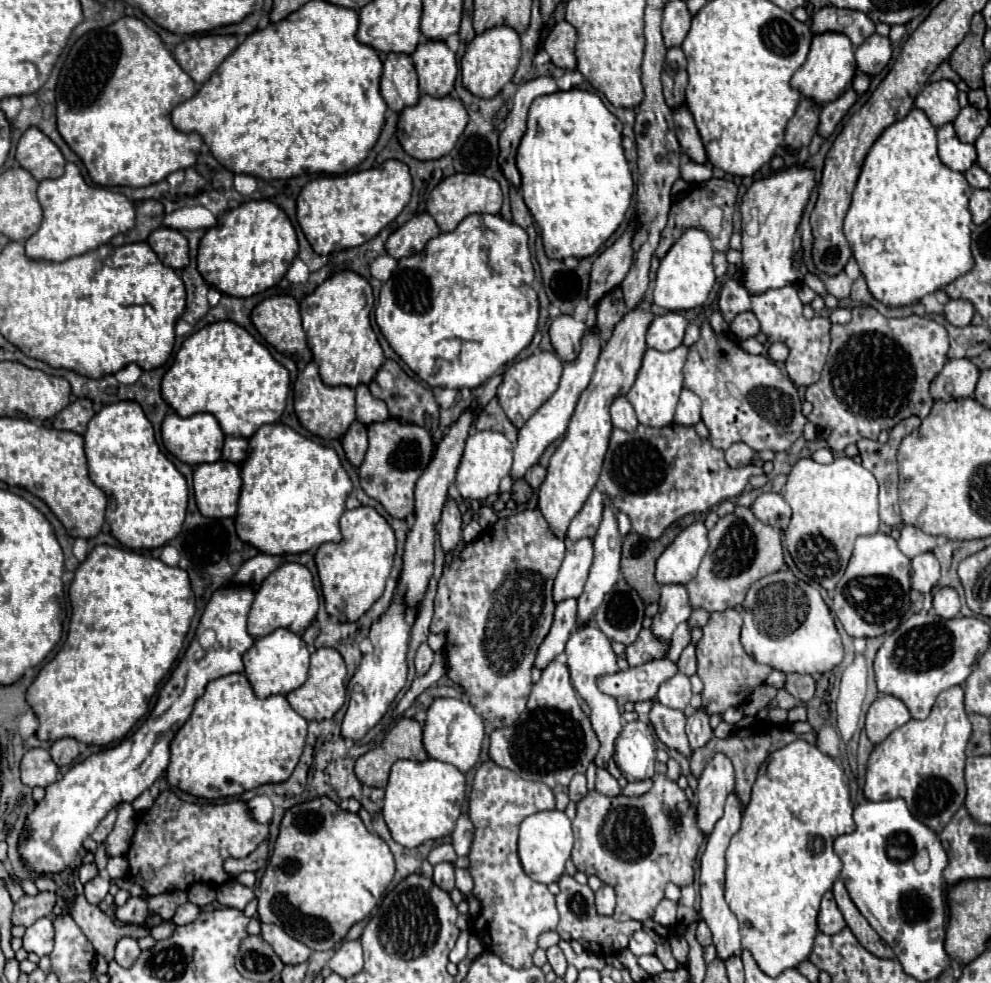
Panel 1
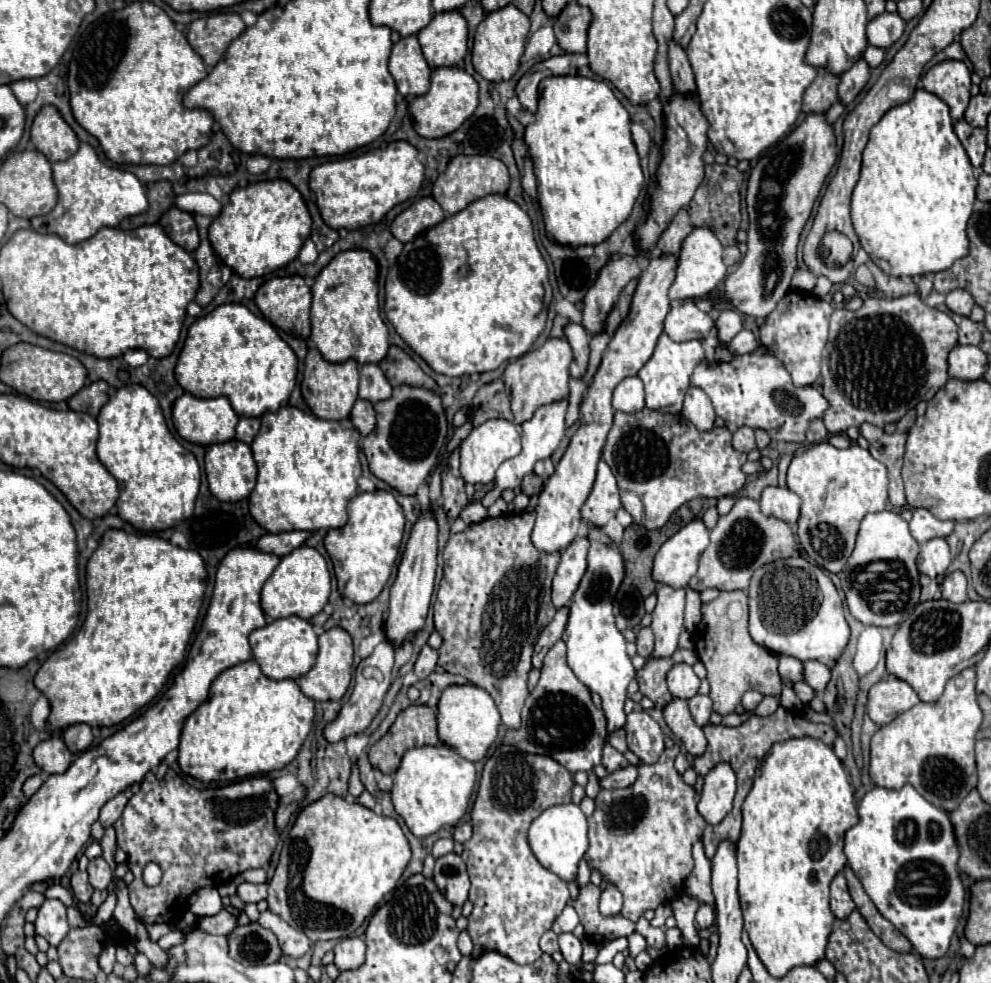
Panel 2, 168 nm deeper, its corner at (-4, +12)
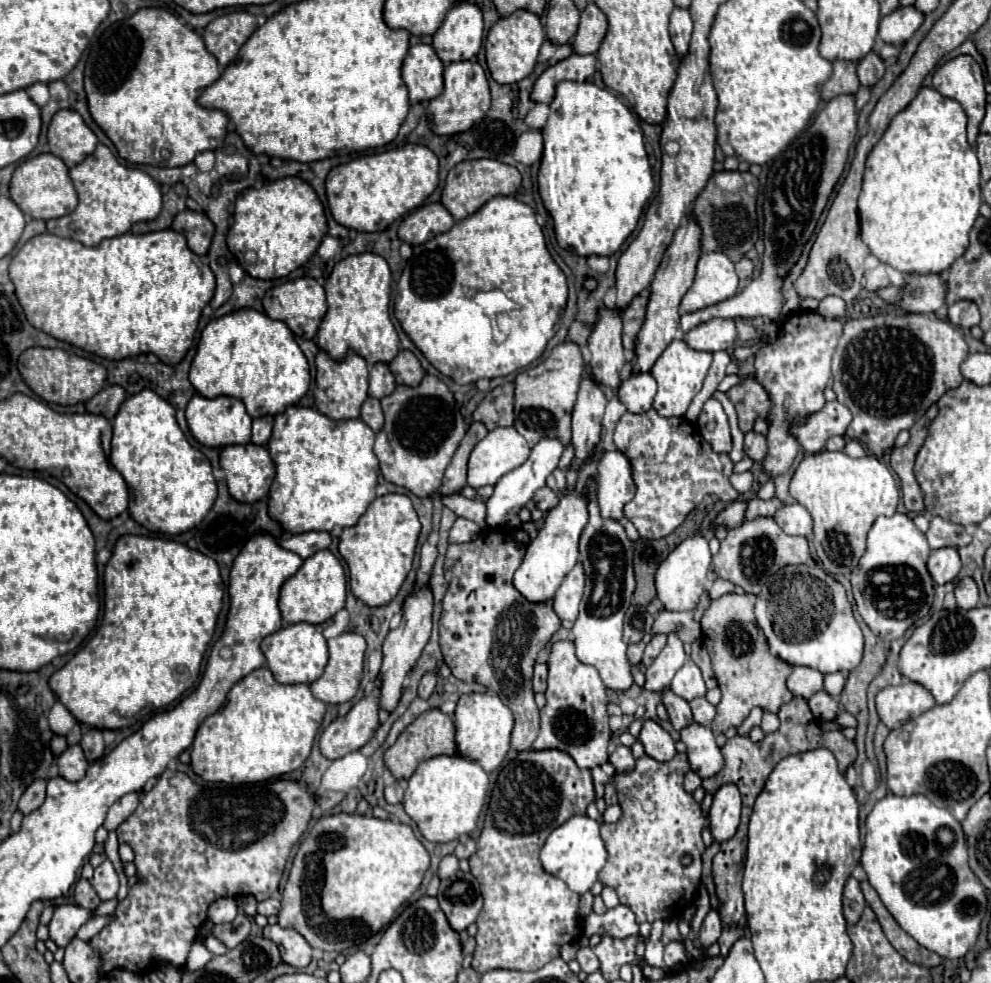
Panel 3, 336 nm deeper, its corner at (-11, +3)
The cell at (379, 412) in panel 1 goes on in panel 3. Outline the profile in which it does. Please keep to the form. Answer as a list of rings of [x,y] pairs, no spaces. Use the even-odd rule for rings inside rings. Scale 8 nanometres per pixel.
[[[376,363],[370,369],[370,389],[368,389],[368,395],[376,397],[376,399],[382,399],[382,397],[388,397],[394,389],[396,389],[396,383],[394,383],[394,375],[390,373],[388,365],[386,363]]]

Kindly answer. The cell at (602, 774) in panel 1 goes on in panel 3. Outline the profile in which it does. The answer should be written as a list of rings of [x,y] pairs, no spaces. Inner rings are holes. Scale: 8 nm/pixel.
[[[618,745],[616,751],[610,755],[610,763],[614,765],[616,773],[630,773],[634,769],[636,761],[634,761],[634,757],[632,757],[632,753],[630,753],[628,747]]]

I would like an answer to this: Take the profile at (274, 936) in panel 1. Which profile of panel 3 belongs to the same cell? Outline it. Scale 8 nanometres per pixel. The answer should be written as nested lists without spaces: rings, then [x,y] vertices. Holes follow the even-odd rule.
[[[266,925],[264,937],[272,939],[282,955],[282,961],[292,967],[306,967],[312,959],[312,947],[294,929],[284,929],[280,925]]]

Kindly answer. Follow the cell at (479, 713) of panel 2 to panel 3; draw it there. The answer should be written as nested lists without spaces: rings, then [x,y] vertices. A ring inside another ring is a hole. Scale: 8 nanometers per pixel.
[[[494,693],[460,695],[454,713],[454,725],[456,725],[456,747],[462,757],[476,761],[488,773],[502,763],[502,759],[510,749],[510,731],[514,719],[512,711],[500,701],[498,695]]]

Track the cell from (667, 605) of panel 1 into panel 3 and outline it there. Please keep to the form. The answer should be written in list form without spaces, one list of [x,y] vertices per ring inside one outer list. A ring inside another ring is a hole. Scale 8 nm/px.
[[[668,633],[666,647],[660,651],[660,655],[654,659],[654,663],[646,669],[646,689],[650,691],[662,691],[670,685],[676,671],[686,663],[686,653],[682,647],[682,641],[676,633]]]

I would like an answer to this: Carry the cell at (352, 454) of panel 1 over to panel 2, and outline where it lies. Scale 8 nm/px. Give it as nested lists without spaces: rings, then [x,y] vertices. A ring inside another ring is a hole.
[[[357,400],[353,410],[351,410],[349,420],[361,432],[361,436],[367,436],[375,428],[375,408],[373,408],[373,404],[365,402],[365,400]]]

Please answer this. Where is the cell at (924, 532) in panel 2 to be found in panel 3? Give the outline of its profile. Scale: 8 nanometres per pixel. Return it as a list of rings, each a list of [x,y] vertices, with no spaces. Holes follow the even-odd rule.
[[[932,517],[930,527],[926,531],[926,539],[930,549],[942,549],[942,547],[962,547],[972,541],[972,537],[966,533],[962,525],[956,525],[952,521]]]

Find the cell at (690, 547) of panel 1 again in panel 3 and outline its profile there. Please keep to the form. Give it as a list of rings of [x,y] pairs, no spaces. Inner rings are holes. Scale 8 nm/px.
[[[694,535],[684,539],[658,567],[656,571],[656,591],[658,599],[664,603],[668,611],[692,611],[696,609],[700,595],[704,593],[704,581],[710,567],[710,547],[702,535]]]

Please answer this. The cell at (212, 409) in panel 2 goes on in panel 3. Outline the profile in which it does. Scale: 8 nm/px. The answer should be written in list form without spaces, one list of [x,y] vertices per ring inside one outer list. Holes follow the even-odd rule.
[[[194,395],[186,407],[186,421],[192,437],[206,447],[226,447],[226,445],[246,445],[250,441],[250,425],[252,419],[248,417],[244,403],[232,397],[216,397],[206,399]]]

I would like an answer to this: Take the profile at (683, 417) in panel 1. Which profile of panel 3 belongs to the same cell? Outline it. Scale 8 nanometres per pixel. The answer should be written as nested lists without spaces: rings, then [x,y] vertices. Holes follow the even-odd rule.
[[[708,399],[698,415],[698,429],[712,443],[712,449],[716,453],[728,453],[732,449],[732,437],[730,437],[730,427],[726,413],[722,405],[716,399]]]

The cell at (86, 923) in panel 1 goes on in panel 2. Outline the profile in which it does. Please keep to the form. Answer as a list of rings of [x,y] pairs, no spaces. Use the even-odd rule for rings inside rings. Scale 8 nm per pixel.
[[[81,870],[73,872],[73,876],[71,876],[71,890],[73,890],[73,896],[75,896],[79,902],[85,902],[85,904],[87,904],[87,902],[91,900],[93,886],[89,884],[85,872],[81,872]]]

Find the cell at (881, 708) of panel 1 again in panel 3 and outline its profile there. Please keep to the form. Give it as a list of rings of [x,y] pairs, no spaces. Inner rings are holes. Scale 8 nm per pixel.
[[[904,681],[896,687],[886,687],[876,695],[876,711],[888,729],[898,729],[904,721],[932,709],[932,693],[914,681]]]

